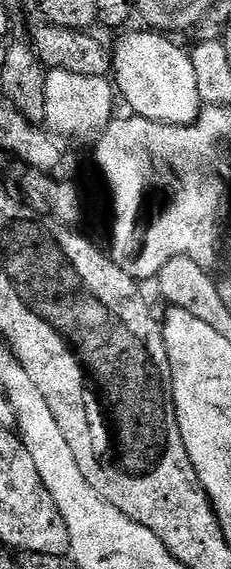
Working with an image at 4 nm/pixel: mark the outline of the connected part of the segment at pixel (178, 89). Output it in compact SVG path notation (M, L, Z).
M148 29L130 30L122 34L117 48L112 48L112 78L116 90L125 98L132 114L138 119L164 123L166 127L187 127L197 120L203 110L199 85L195 81L195 65L189 60L190 52L176 47L172 38Z

